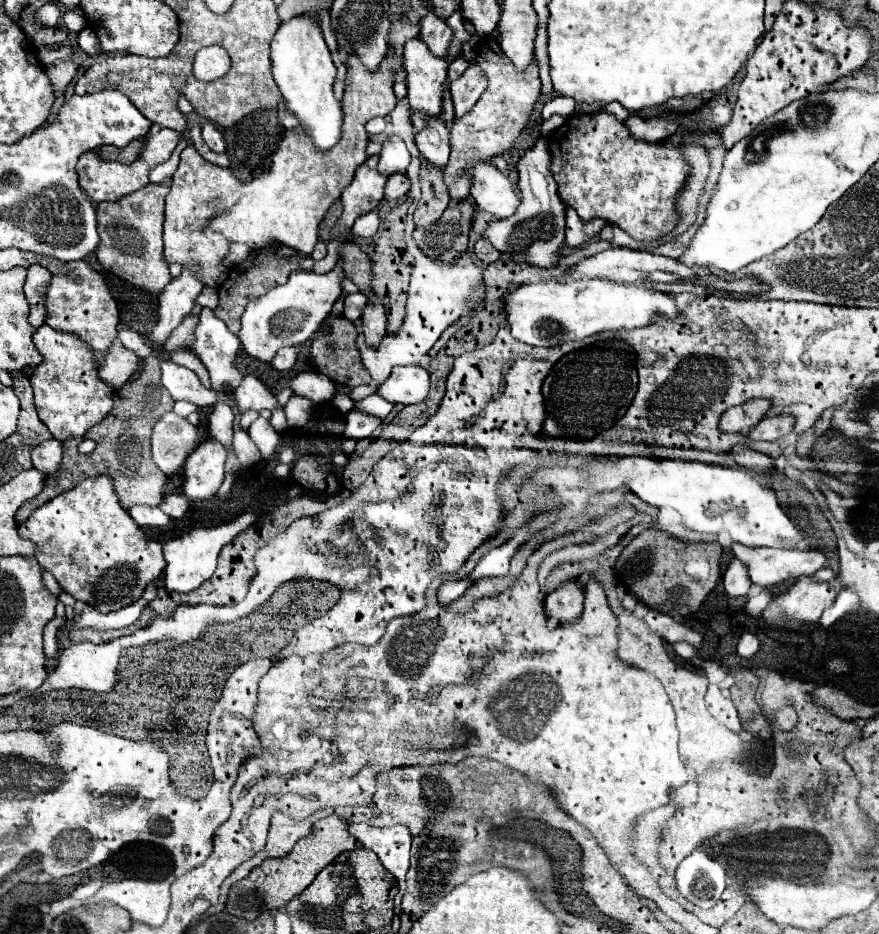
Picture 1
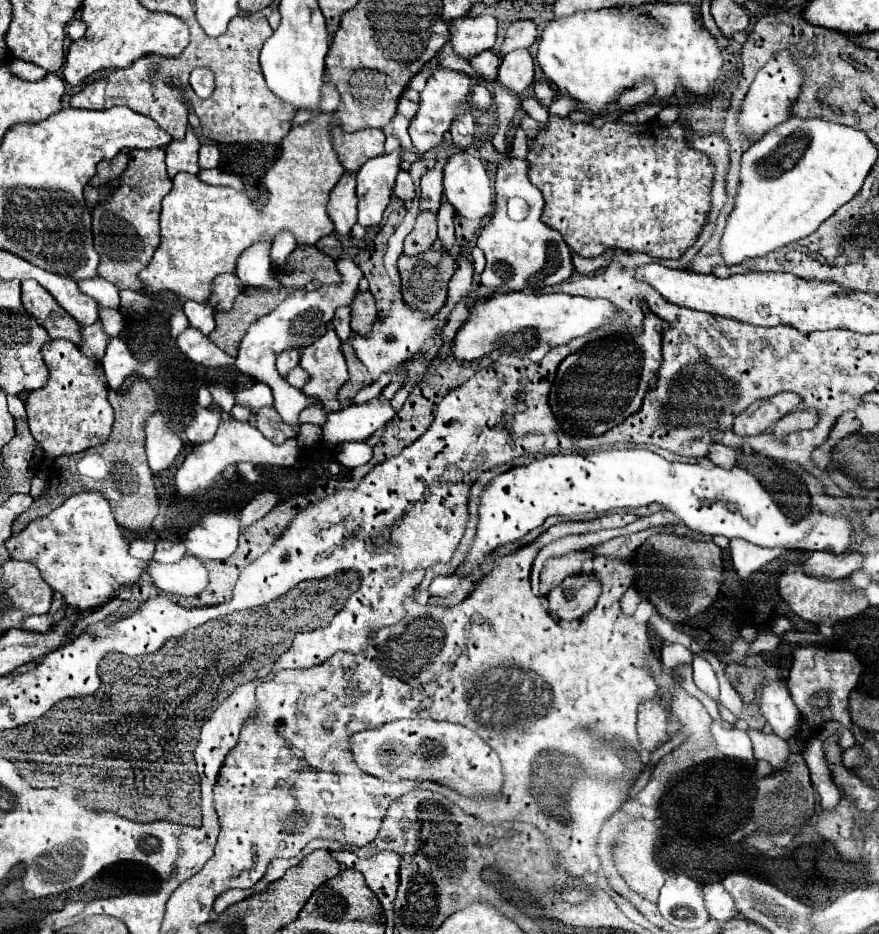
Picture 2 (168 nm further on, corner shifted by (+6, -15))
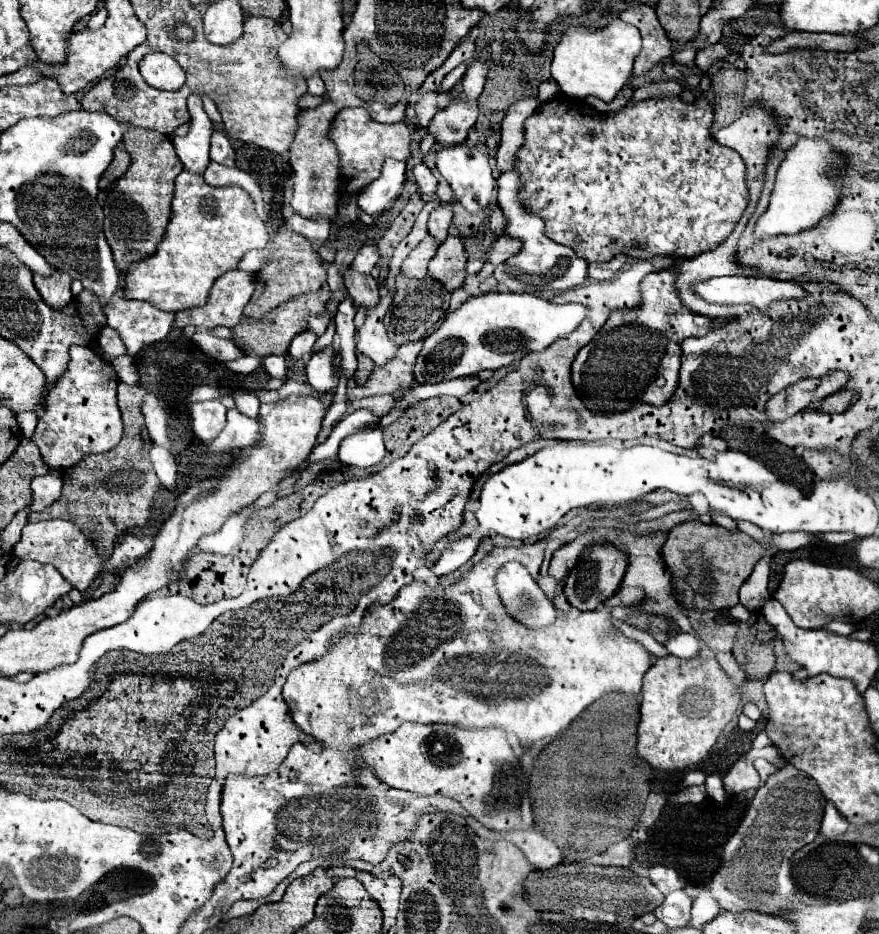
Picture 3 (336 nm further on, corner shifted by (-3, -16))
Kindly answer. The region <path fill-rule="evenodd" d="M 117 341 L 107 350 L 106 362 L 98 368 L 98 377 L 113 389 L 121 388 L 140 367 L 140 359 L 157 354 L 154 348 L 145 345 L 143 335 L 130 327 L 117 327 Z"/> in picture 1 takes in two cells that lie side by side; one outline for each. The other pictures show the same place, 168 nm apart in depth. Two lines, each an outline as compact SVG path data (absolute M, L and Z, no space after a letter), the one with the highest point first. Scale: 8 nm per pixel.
M123 324L117 327L117 339L126 349L137 354L139 359L157 354L154 348L145 345L143 335L138 334L138 332L132 330L130 327L125 327Z
M114 341L107 350L106 362L98 368L98 377L113 389L121 388L140 367L137 354L126 349L120 341Z

